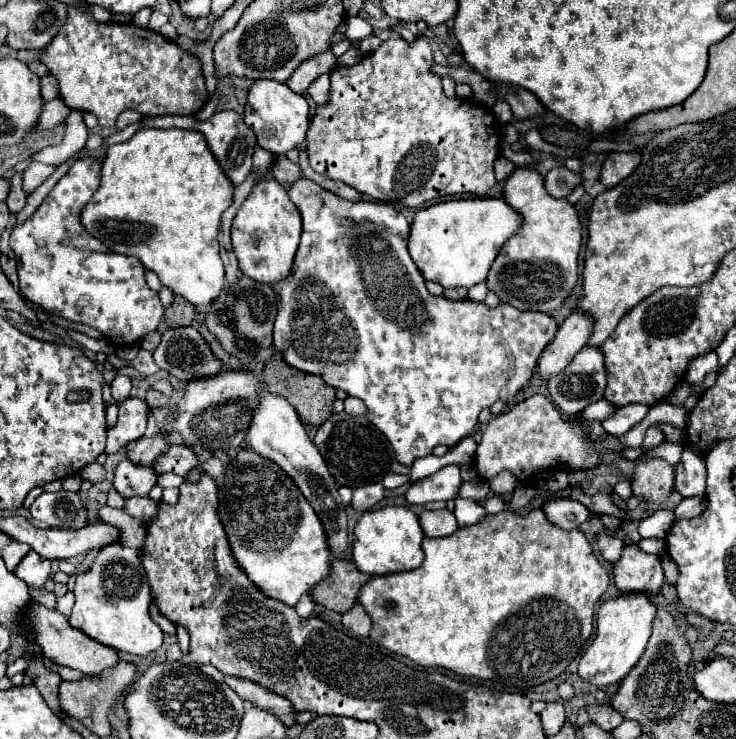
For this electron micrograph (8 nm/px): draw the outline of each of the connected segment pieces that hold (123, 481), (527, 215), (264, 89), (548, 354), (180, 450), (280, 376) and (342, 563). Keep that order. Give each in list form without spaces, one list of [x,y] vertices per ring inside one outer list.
[[[125,459],[121,465],[117,465],[113,487],[125,497],[145,497],[149,495],[151,487],[157,483],[157,475],[145,465],[137,465],[129,459]]]
[[[519,167],[507,177],[503,185],[503,199],[523,217],[523,223],[517,233],[505,241],[497,259],[493,261],[487,275],[487,289],[515,309],[551,313],[561,307],[561,303],[577,283],[577,257],[581,247],[581,223],[577,211],[567,199],[553,199],[545,191],[545,187],[541,187],[541,175],[529,167]]]
[[[255,79],[245,103],[245,123],[255,131],[257,143],[273,155],[283,155],[305,141],[309,129],[309,105],[303,95],[293,93],[285,83],[275,79]]]
[[[571,313],[557,329],[555,337],[547,343],[543,349],[539,361],[537,361],[537,373],[543,381],[549,381],[557,373],[561,373],[569,361],[575,357],[575,353],[587,345],[587,339],[591,335],[593,321],[583,313]]]
[[[169,445],[167,451],[151,465],[151,469],[161,475],[161,473],[177,473],[181,477],[187,475],[189,469],[199,467],[195,453],[185,447],[185,445]]]
[[[273,353],[273,359],[269,359],[265,363],[263,379],[265,379],[265,385],[267,385],[269,393],[287,399],[295,407],[295,411],[297,411],[297,415],[299,415],[299,419],[301,419],[303,425],[315,425],[315,427],[319,427],[321,423],[325,423],[325,419],[331,417],[331,413],[333,413],[333,401],[335,401],[335,389],[331,385],[327,385],[317,375],[309,375],[309,373],[297,371],[295,367],[289,367],[281,359],[281,353]]]
[[[331,559],[331,573],[317,583],[309,595],[315,603],[337,611],[337,613],[345,613],[349,611],[349,607],[353,607],[353,603],[357,601],[359,589],[361,585],[365,585],[365,581],[369,581],[371,575],[361,573],[349,559]]]

